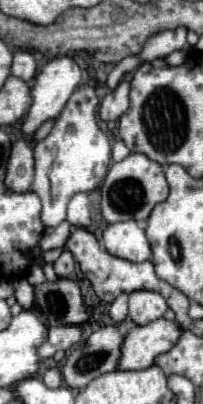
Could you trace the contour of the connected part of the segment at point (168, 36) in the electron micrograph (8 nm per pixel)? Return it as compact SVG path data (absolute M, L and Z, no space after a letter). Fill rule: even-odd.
M183 26L175 28L175 30L163 30L147 40L147 44L139 56L145 62L153 62L157 58L163 58L175 50L185 48L185 36L187 36L187 30Z

